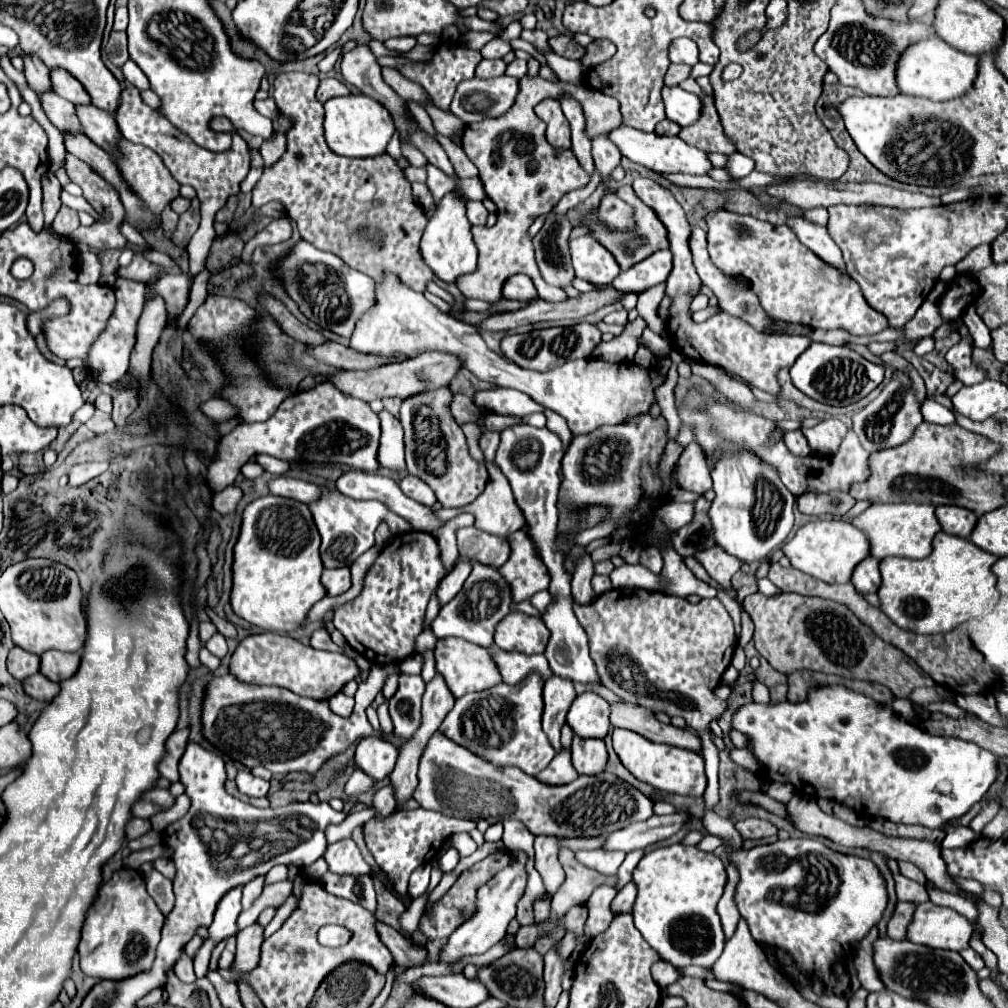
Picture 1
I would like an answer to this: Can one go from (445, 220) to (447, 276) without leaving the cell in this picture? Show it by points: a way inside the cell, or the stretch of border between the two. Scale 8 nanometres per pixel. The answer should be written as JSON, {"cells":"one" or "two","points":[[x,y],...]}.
{"cells":"one","points":[[448,248],[446,275]]}

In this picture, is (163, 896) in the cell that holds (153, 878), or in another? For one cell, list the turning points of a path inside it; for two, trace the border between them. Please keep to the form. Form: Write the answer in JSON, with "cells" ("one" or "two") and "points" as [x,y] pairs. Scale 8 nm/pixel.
{"cells":"one","points":[[153,888]]}

